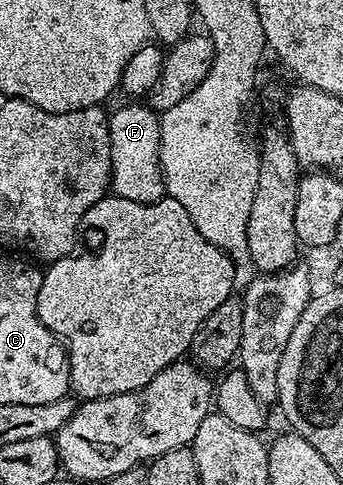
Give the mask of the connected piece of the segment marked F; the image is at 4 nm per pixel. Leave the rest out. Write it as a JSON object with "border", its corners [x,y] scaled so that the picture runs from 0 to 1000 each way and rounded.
{"border":[[[367,216],[318,239],[329,396],[356,410],[408,421],[455,419],[481,404],[466,340],[466,243],[440,219]]]}

